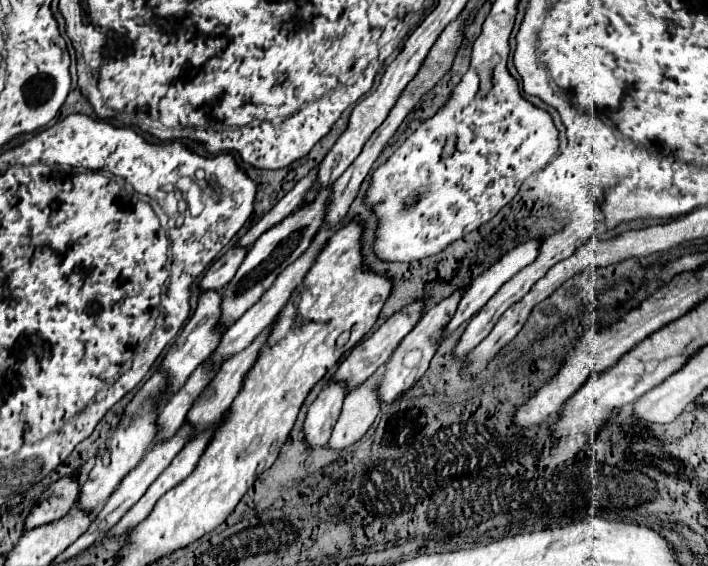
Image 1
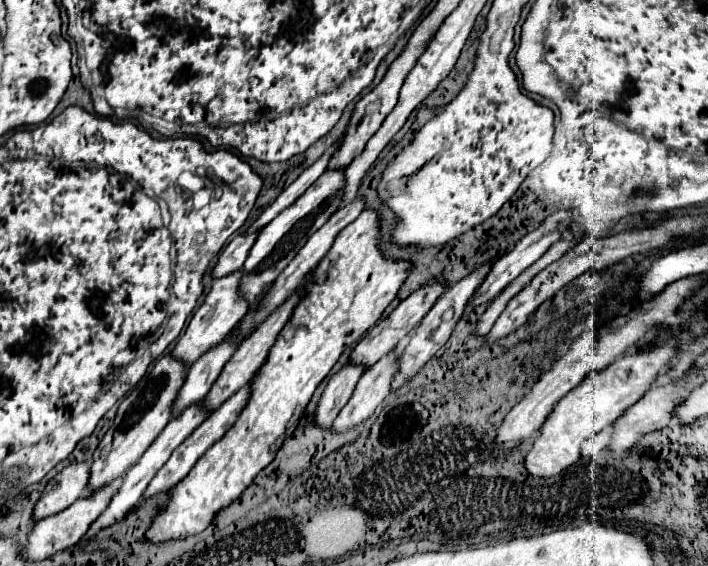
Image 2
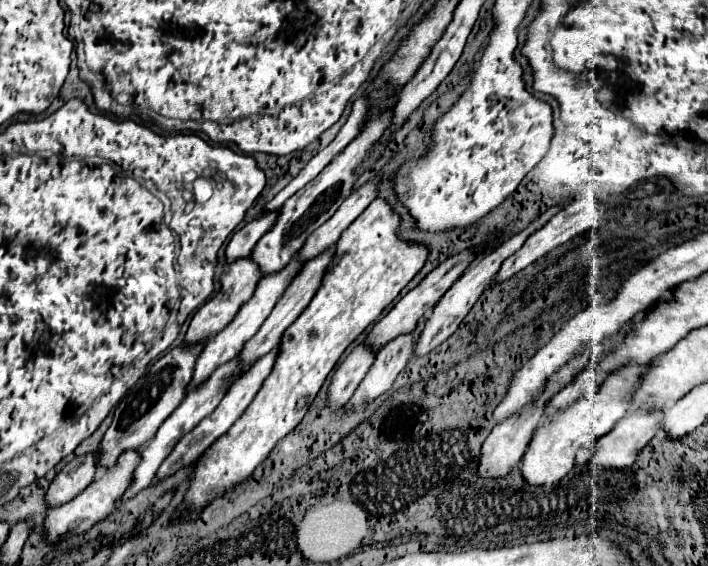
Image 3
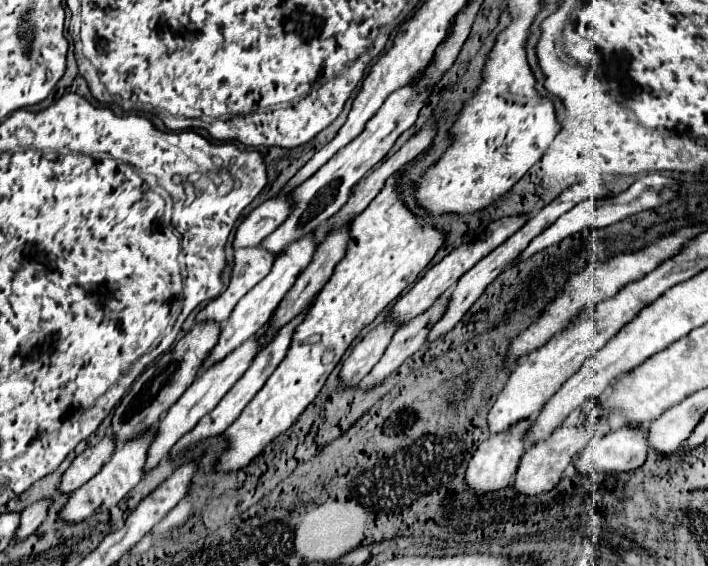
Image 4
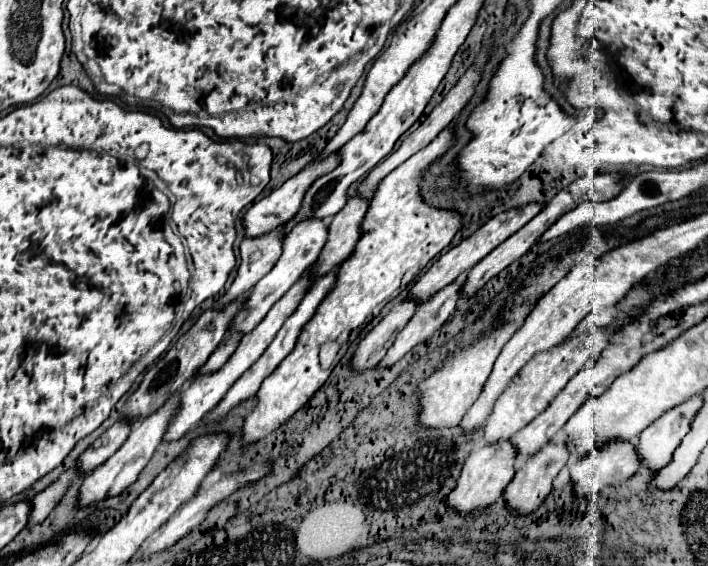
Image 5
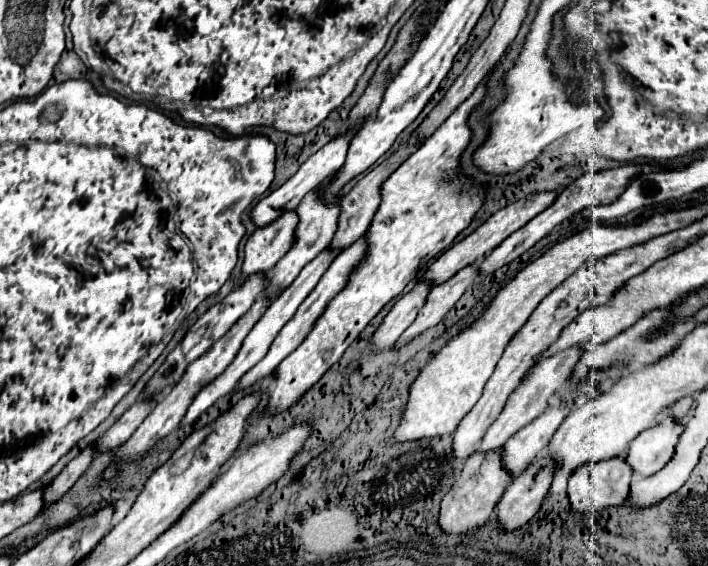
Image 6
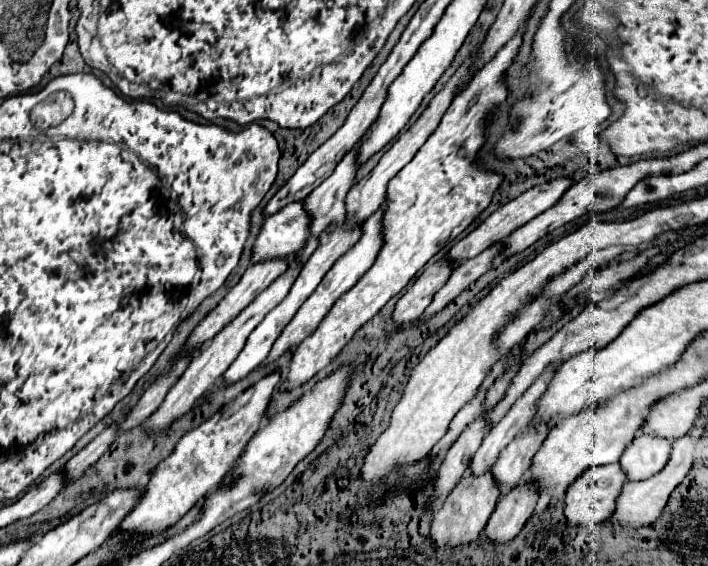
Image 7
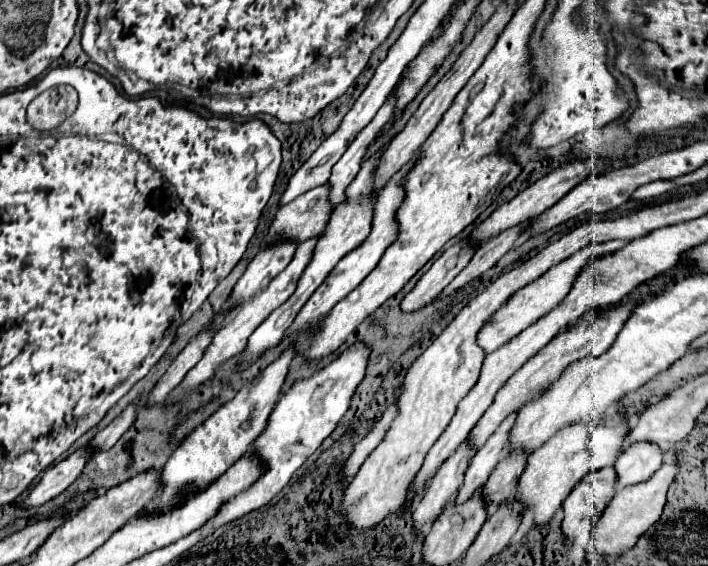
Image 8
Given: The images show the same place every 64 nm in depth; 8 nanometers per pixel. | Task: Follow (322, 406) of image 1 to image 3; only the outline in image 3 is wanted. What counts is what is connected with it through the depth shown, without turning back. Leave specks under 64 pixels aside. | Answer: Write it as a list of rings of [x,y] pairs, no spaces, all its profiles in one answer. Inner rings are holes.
[[[360,342],[348,354],[348,358],[334,372],[332,384],[328,388],[328,404],[332,408],[344,406],[352,398],[354,390],[358,388],[358,384],[374,364],[374,360],[376,360],[376,350],[372,346],[366,346],[364,342]]]

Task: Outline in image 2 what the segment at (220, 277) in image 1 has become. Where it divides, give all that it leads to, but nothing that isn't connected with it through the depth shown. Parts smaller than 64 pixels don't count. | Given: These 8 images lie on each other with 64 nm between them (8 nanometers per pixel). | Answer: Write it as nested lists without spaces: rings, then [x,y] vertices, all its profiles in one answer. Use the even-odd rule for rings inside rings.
[[[258,232],[234,236],[234,240],[222,250],[218,264],[212,270],[214,278],[224,276],[224,272],[232,272],[232,268],[242,268],[242,264],[248,258],[248,252],[250,252],[252,244],[256,242],[256,238],[258,238]]]

